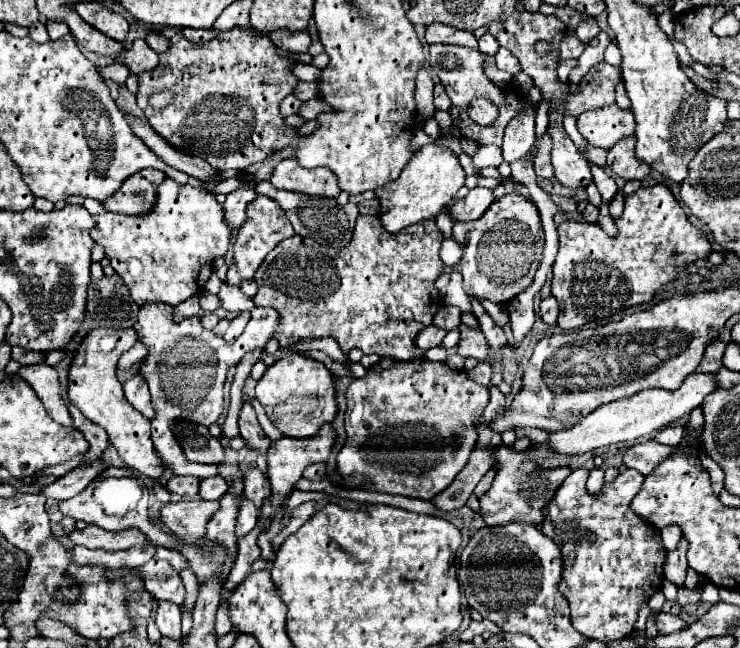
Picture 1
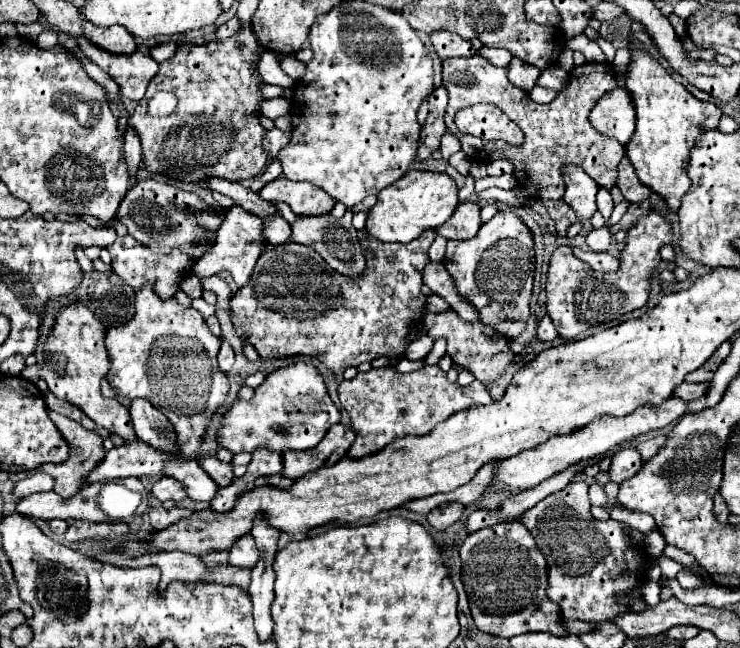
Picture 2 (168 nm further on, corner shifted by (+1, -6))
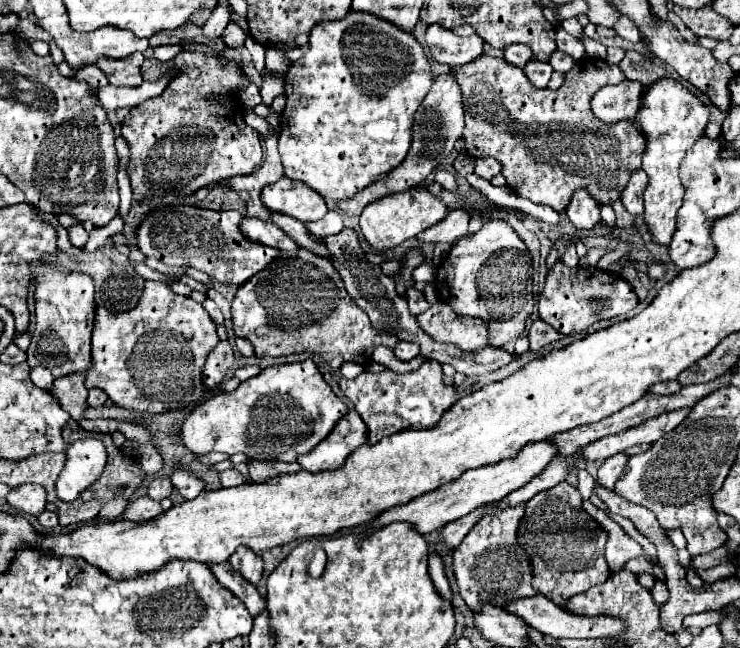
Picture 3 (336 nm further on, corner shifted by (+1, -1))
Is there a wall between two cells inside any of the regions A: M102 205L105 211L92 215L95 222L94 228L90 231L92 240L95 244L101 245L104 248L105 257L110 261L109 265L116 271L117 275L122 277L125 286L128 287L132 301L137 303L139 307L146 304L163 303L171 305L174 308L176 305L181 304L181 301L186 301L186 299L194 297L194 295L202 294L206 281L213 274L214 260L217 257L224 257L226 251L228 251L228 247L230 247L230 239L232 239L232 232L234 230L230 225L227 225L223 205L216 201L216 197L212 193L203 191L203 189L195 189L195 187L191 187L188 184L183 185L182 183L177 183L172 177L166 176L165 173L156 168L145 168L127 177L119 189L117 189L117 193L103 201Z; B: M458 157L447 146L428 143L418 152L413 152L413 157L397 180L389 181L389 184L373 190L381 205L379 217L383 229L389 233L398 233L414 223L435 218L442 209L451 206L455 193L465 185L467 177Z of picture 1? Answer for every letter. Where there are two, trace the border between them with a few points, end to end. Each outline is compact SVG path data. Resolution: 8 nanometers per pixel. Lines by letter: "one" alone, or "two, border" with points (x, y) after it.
A: two, border (167, 176), (157, 185), (152, 208), (148, 211), (131, 215), (127, 212), (105, 210)
B: one

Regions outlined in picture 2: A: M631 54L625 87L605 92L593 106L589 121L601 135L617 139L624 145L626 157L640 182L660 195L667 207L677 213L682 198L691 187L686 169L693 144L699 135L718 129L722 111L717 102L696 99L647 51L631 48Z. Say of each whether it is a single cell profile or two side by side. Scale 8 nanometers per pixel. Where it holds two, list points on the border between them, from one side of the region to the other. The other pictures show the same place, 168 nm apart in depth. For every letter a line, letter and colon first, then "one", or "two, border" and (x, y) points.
A: two, border (625, 87), (632, 99), (635, 112), (634, 130), (625, 146)

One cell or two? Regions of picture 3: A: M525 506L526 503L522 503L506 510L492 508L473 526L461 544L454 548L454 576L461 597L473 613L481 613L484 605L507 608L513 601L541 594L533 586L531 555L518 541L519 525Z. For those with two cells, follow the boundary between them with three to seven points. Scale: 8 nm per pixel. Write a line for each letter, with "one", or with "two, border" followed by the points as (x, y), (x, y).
A: one

